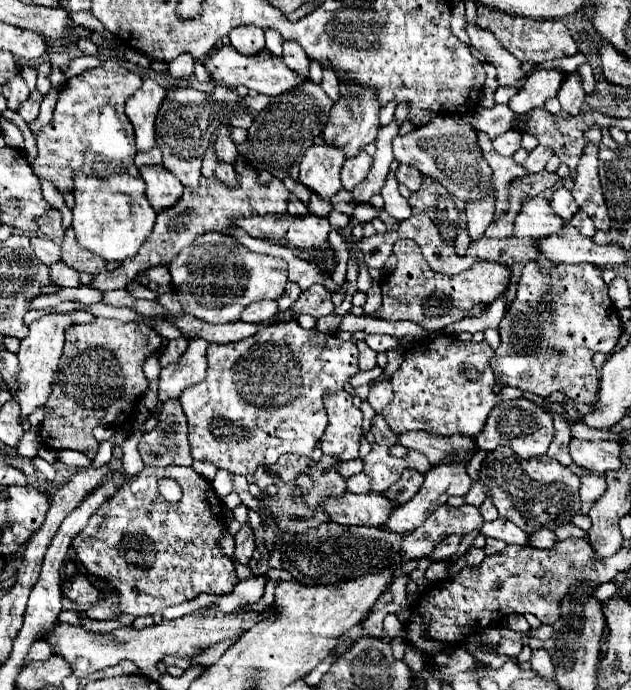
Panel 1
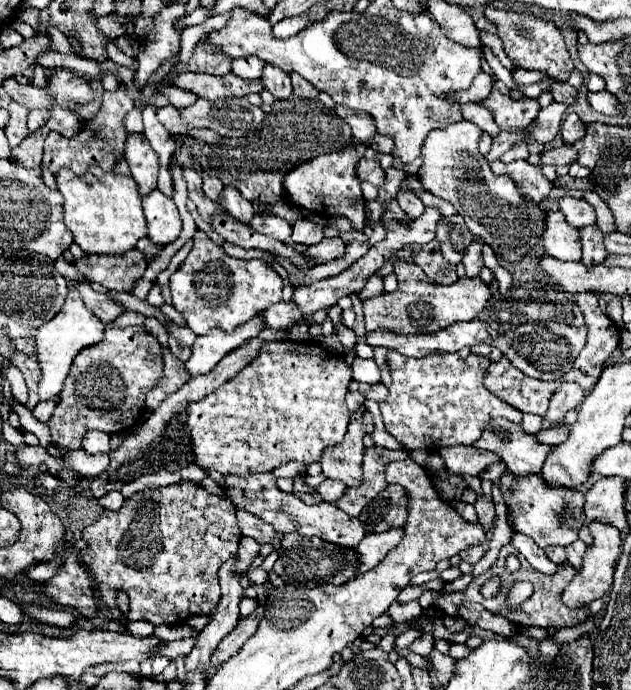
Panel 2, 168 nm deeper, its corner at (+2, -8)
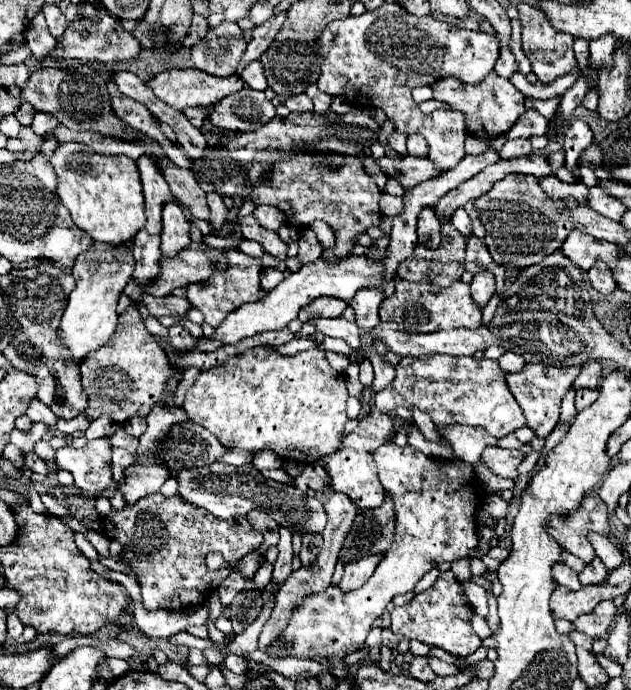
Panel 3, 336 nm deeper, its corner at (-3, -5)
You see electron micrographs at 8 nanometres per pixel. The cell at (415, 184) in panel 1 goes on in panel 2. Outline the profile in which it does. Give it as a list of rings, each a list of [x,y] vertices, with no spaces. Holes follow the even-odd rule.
[[[399,190],[399,194],[397,194],[397,198],[395,198],[397,202],[399,202],[399,206],[401,206],[401,210],[411,218],[411,220],[415,220],[415,218],[419,218],[421,216],[421,212],[425,210],[425,206],[423,206],[423,202],[413,194],[413,192],[405,192],[405,190]]]

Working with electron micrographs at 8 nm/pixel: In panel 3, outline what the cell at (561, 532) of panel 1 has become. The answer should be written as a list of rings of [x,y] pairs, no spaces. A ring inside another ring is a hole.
[[[594,559],[586,569],[580,573],[580,583],[582,585],[602,585],[608,577],[608,571],[600,559]]]

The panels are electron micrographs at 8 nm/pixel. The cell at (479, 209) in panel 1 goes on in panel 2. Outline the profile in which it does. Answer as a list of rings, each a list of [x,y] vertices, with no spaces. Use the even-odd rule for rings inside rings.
[[[483,238],[471,242],[471,246],[467,248],[467,252],[463,256],[463,266],[465,266],[467,276],[479,276],[479,268],[483,266],[481,250],[483,250]]]

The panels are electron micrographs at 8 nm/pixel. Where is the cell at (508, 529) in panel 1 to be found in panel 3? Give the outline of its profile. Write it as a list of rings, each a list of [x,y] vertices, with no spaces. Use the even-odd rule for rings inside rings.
[[[564,563],[554,565],[554,579],[558,581],[558,585],[564,585],[564,587],[568,587],[568,589],[572,589],[572,591],[582,589],[582,585],[580,585],[580,581],[578,581],[578,573],[574,573],[574,571],[572,571],[570,567],[566,567]]]

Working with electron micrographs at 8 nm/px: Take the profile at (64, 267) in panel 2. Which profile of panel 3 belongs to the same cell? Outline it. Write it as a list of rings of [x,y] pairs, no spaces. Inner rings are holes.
[[[88,249],[78,257],[72,267],[72,275],[76,279],[76,289],[68,297],[66,311],[60,321],[60,339],[70,347],[74,357],[80,361],[90,351],[100,349],[110,341],[116,329],[116,305],[118,297],[132,279],[134,271],[134,257],[130,251],[118,249]]]

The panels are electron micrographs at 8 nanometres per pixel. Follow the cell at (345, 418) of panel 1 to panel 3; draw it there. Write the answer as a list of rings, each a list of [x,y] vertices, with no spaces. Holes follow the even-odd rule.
[[[372,411],[370,417],[364,417],[360,425],[344,439],[344,445],[340,451],[328,457],[328,473],[330,473],[330,489],[336,493],[344,493],[352,499],[356,505],[358,513],[364,513],[366,509],[380,507],[384,503],[384,491],[378,481],[376,465],[372,453],[378,447],[388,442],[388,438],[393,430],[393,418],[384,413]]]

